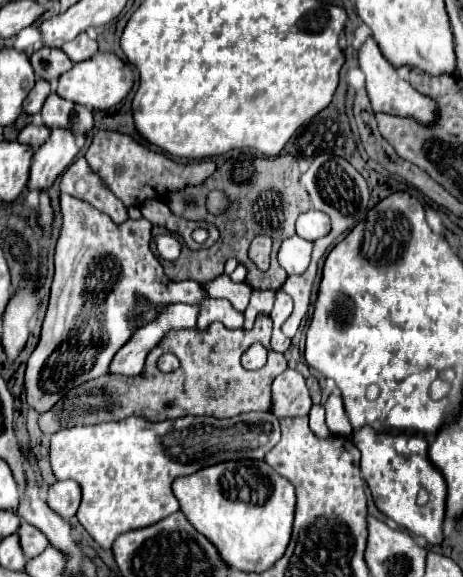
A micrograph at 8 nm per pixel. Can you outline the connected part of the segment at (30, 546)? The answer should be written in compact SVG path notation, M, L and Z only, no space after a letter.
M22 523L20 529L16 531L16 535L20 539L20 547L22 547L26 559L34 559L48 547L48 539L36 527L32 527L28 523Z

